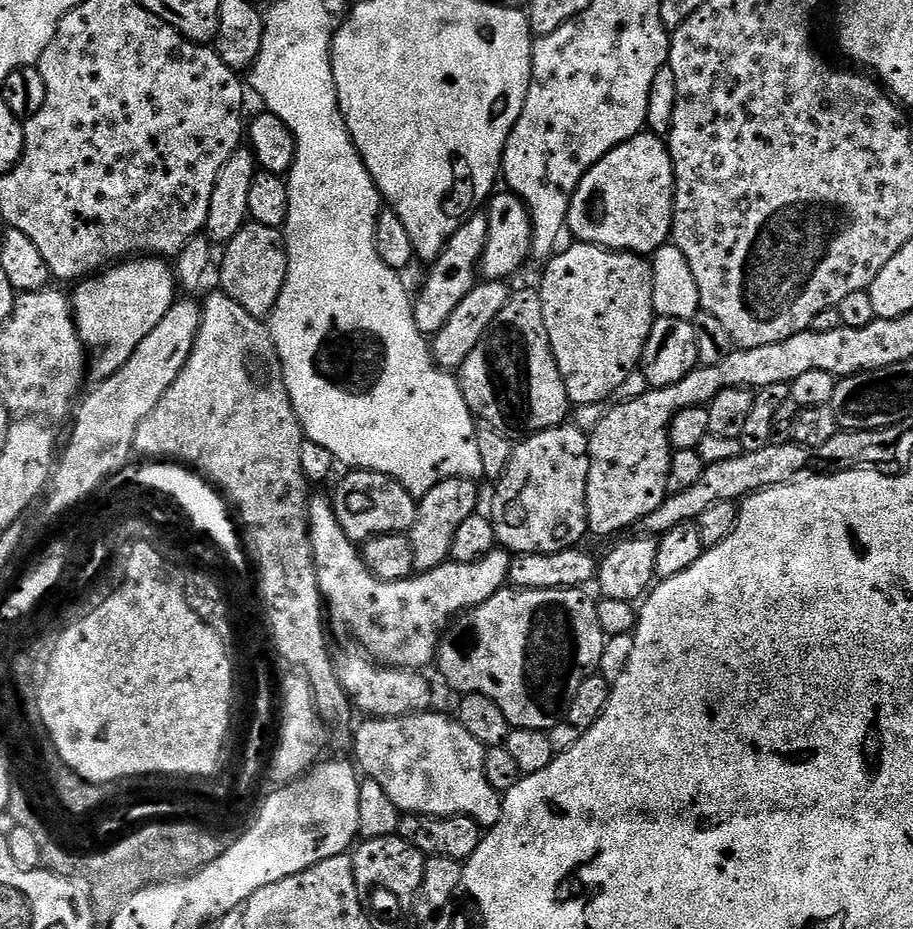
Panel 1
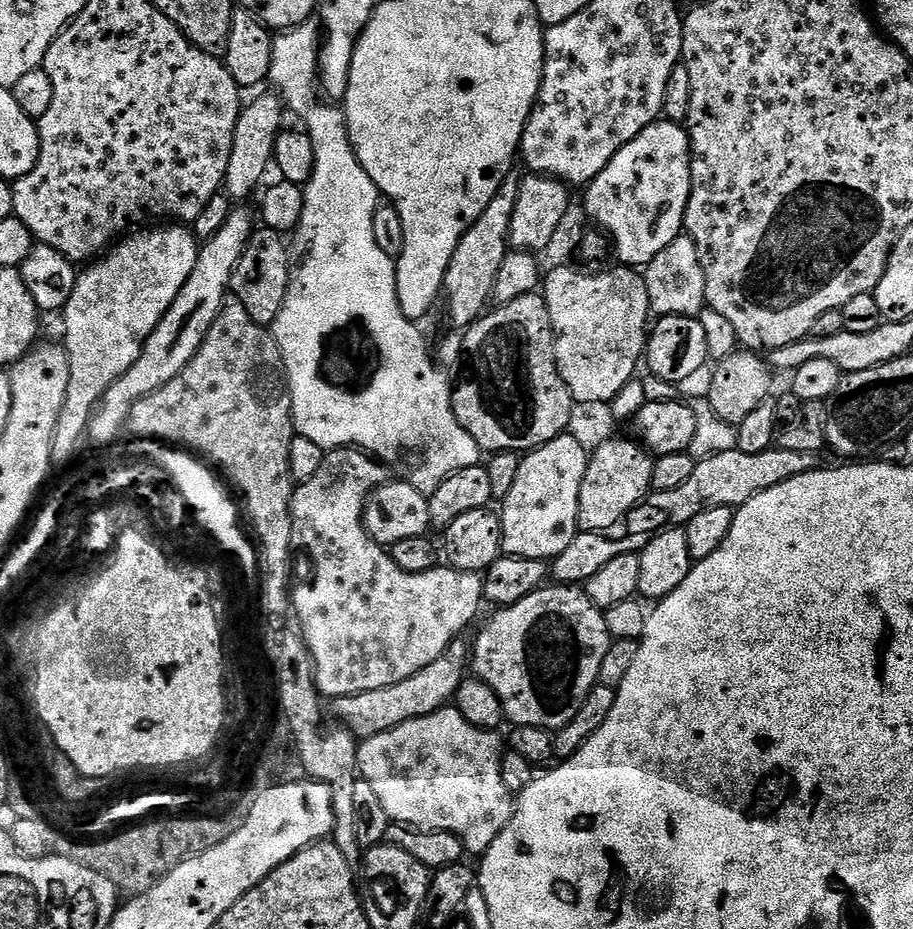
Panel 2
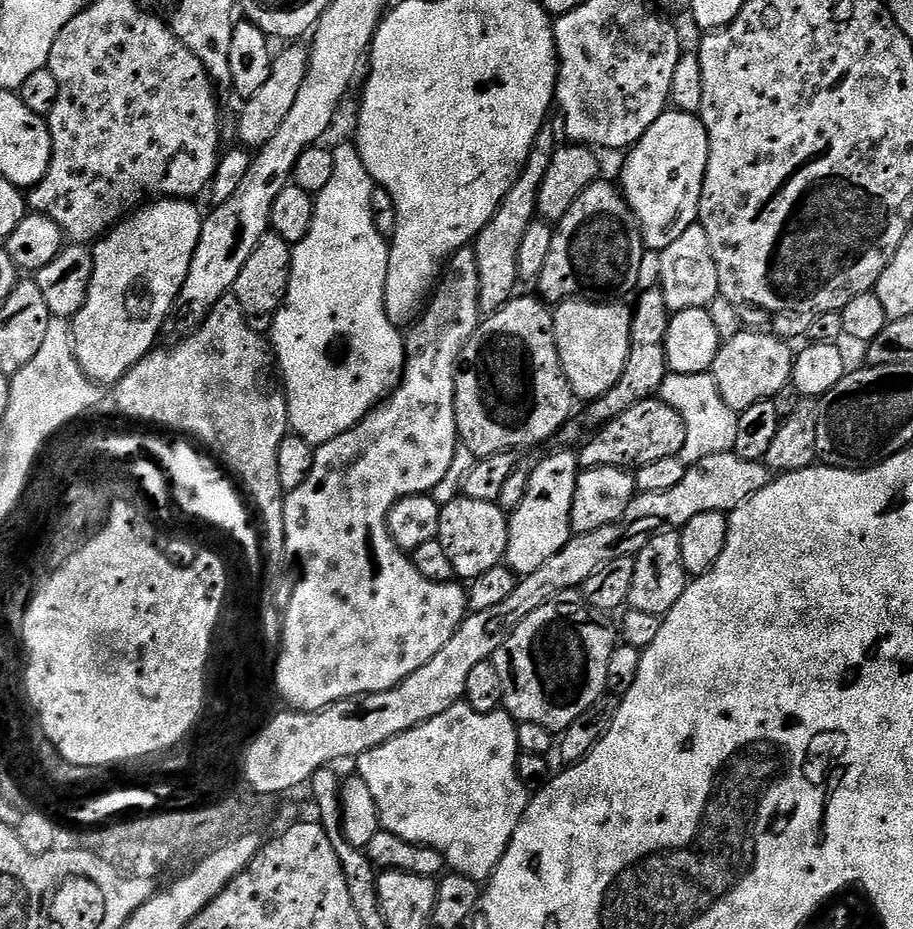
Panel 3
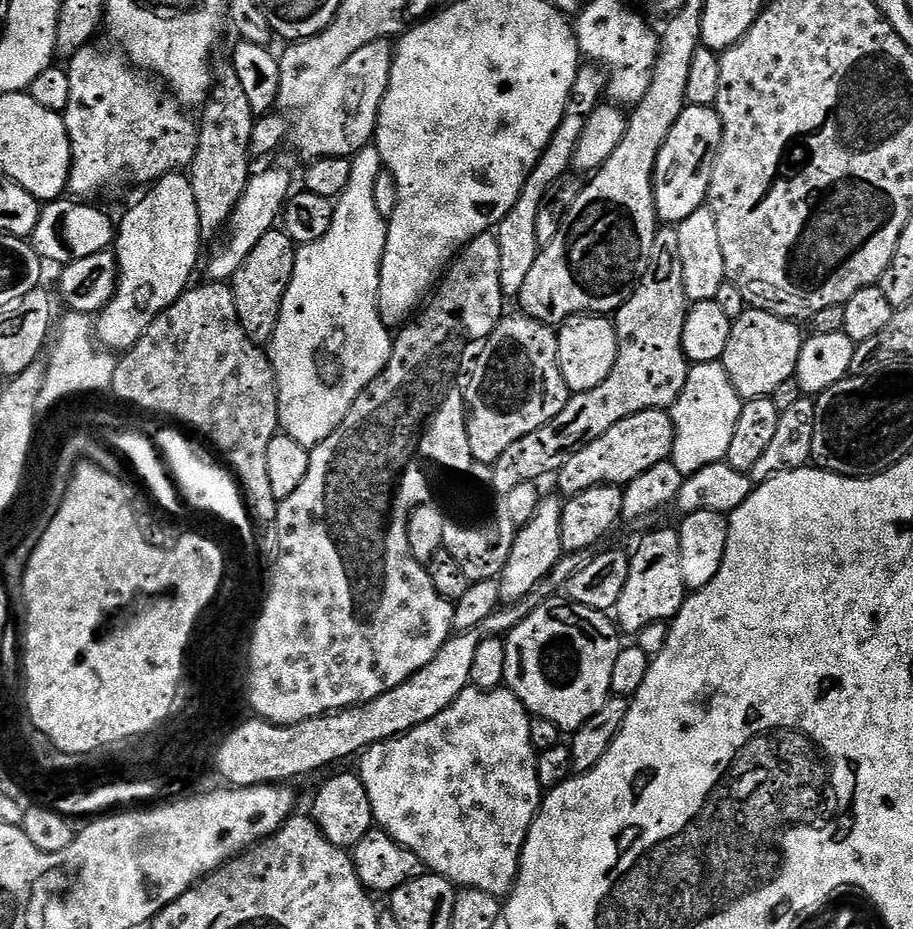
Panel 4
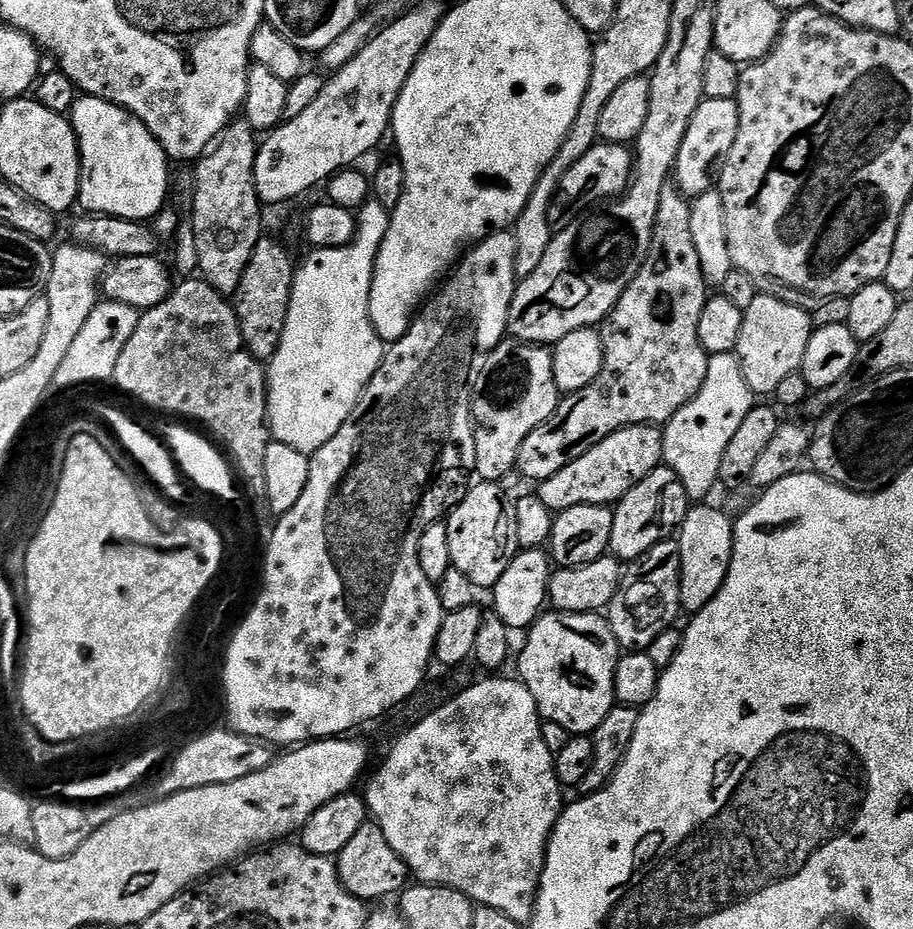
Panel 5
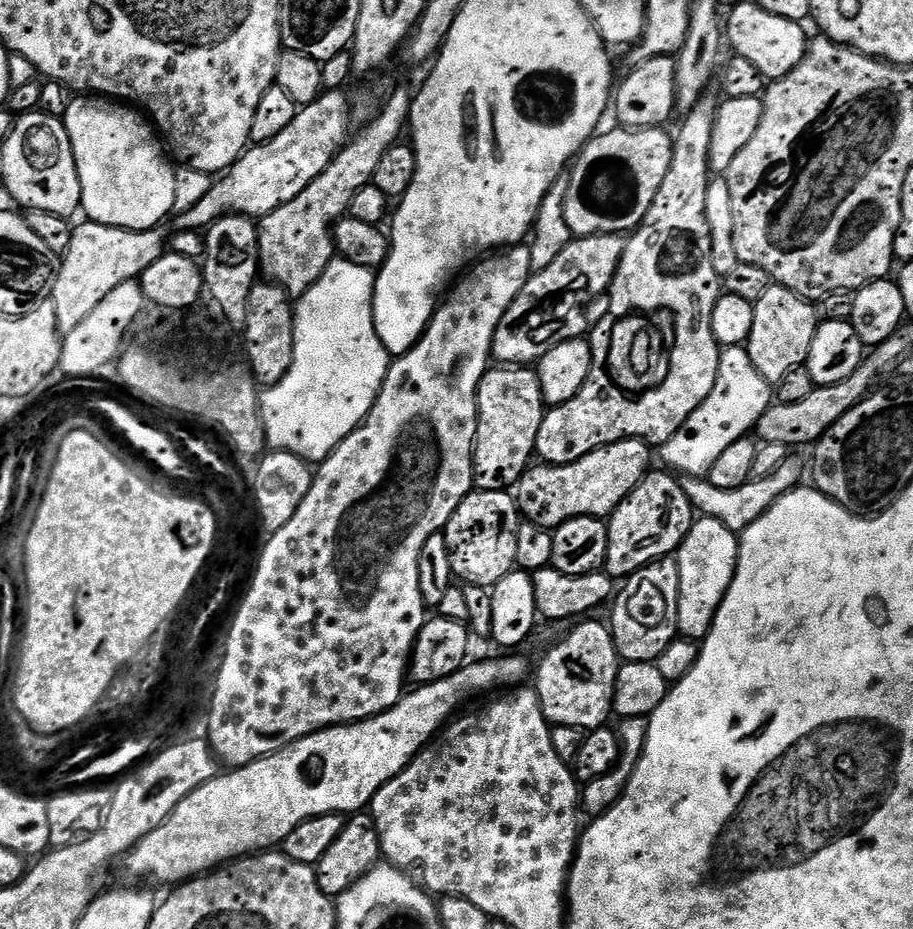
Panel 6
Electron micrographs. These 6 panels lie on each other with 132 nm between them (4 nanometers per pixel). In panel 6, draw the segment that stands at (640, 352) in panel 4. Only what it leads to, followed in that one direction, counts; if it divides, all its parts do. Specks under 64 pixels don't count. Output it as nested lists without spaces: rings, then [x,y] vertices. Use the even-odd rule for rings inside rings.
[[[705,98],[699,100],[689,112],[683,113],[682,119],[684,121],[681,122],[680,129],[674,132],[673,158],[670,161],[670,168],[666,173],[666,178],[663,179],[662,186],[658,188],[657,196],[654,198],[653,204],[650,206],[644,220],[627,237],[624,245],[624,253],[620,259],[618,270],[612,279],[612,287],[606,293],[608,313],[597,324],[595,321],[591,325],[592,365],[590,366],[590,374],[586,378],[582,390],[578,390],[578,394],[574,398],[570,398],[570,402],[557,404],[545,411],[544,421],[538,430],[535,450],[535,455],[545,464],[578,462],[578,458],[582,458],[602,446],[629,438],[643,440],[652,446],[662,446],[678,431],[682,426],[682,422],[686,422],[686,418],[690,418],[690,414],[694,414],[694,410],[698,410],[698,406],[704,401],[706,394],[710,394],[710,390],[714,390],[714,382],[718,378],[718,364],[722,345],[714,338],[712,315],[714,314],[714,306],[722,294],[722,277],[718,274],[718,270],[714,268],[712,242],[710,240],[710,222],[706,220],[706,192],[710,179],[708,147],[711,144],[717,109],[717,101],[714,102],[711,98]]]

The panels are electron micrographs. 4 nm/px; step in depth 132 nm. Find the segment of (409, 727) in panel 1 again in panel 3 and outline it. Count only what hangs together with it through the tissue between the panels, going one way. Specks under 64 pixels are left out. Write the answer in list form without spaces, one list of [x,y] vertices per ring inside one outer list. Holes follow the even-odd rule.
[[[461,702],[450,706],[450,710],[438,714],[438,718],[430,718],[426,722],[422,722],[418,726],[390,738],[382,746],[378,746],[369,752],[363,752],[361,756],[355,757],[355,771],[366,782],[366,786],[370,786],[370,794],[374,794],[374,802],[378,802],[381,829],[390,834],[398,834],[398,838],[406,838],[406,842],[411,844],[421,844],[438,850],[438,854],[442,854],[445,865],[453,872],[462,874],[471,880],[481,882],[491,880],[492,875],[496,872],[496,867],[500,865],[506,850],[510,846],[510,838],[514,838],[514,830],[518,830],[518,822],[522,822],[522,818],[526,814],[530,799],[528,787],[521,782],[518,774],[521,751],[518,746],[517,723],[509,712],[501,710],[490,714],[478,714],[478,710],[474,710],[466,702]]]

